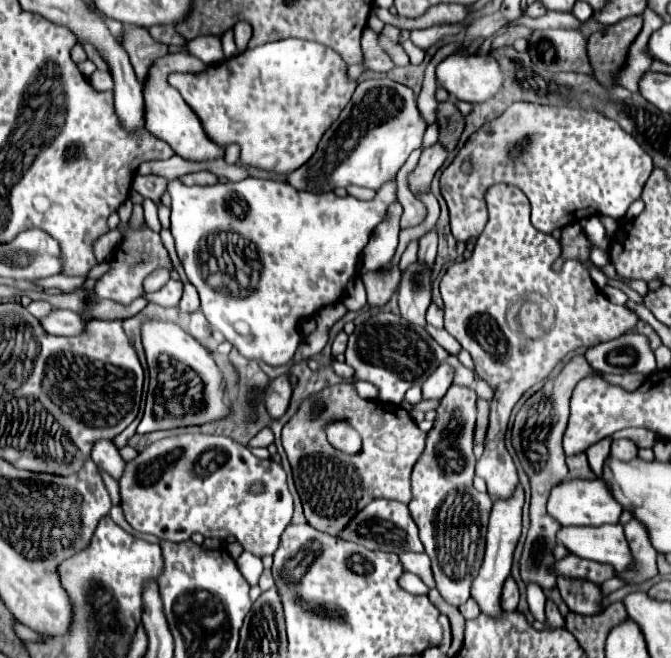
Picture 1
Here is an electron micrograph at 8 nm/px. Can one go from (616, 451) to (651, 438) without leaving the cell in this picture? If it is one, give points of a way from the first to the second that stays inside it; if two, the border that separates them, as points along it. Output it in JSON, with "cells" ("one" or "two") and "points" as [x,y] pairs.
{"cells":"two","points":[[614,440],[620,438],[632,439],[639,448]]}

